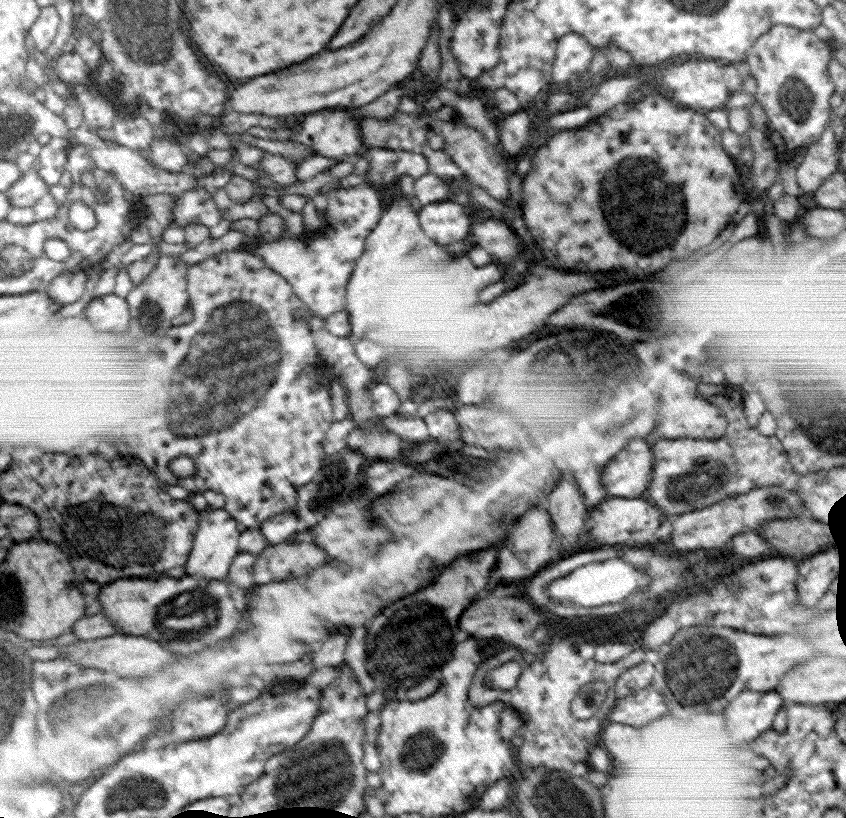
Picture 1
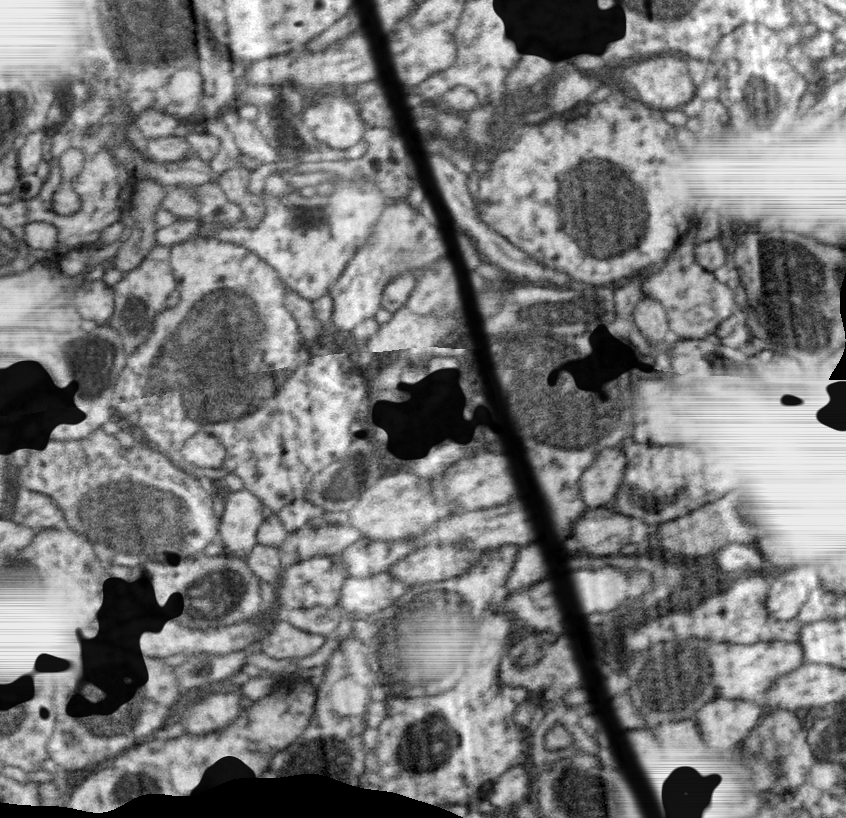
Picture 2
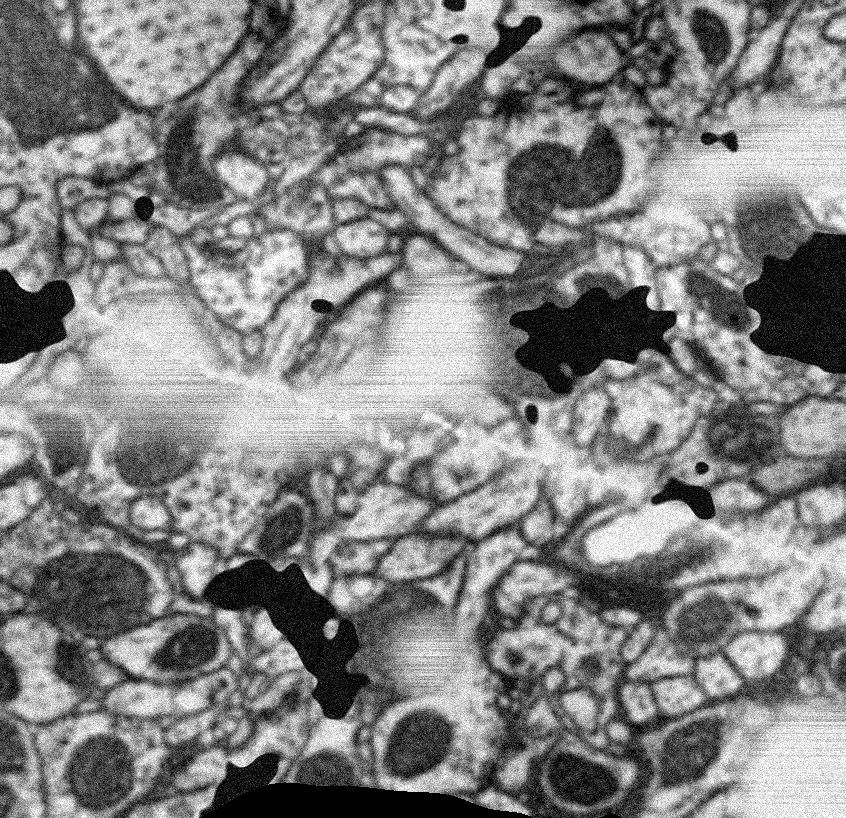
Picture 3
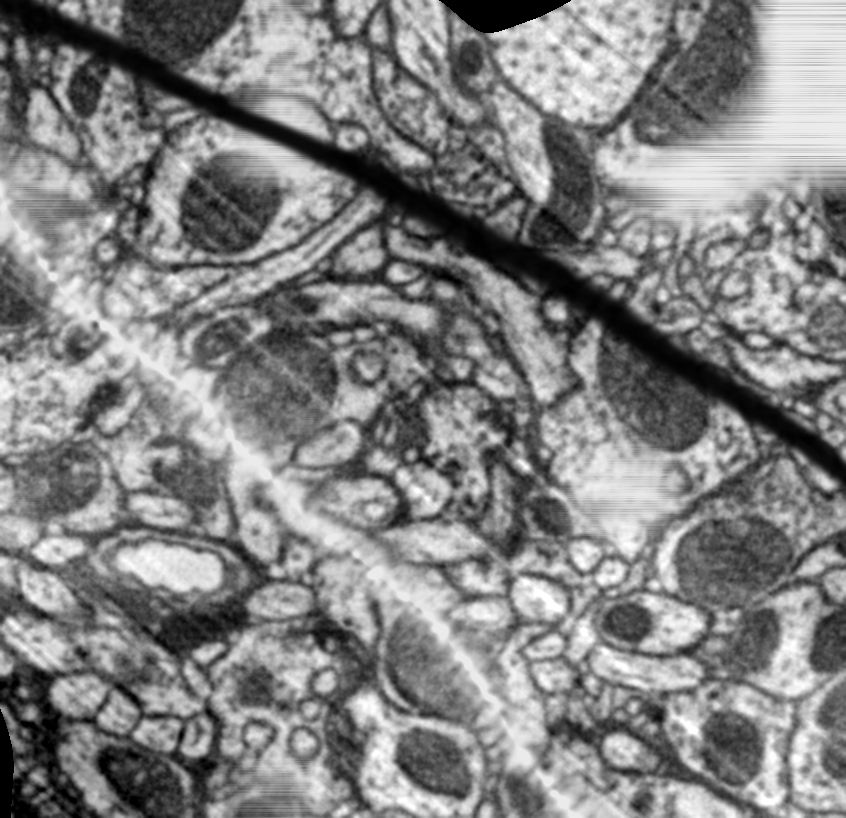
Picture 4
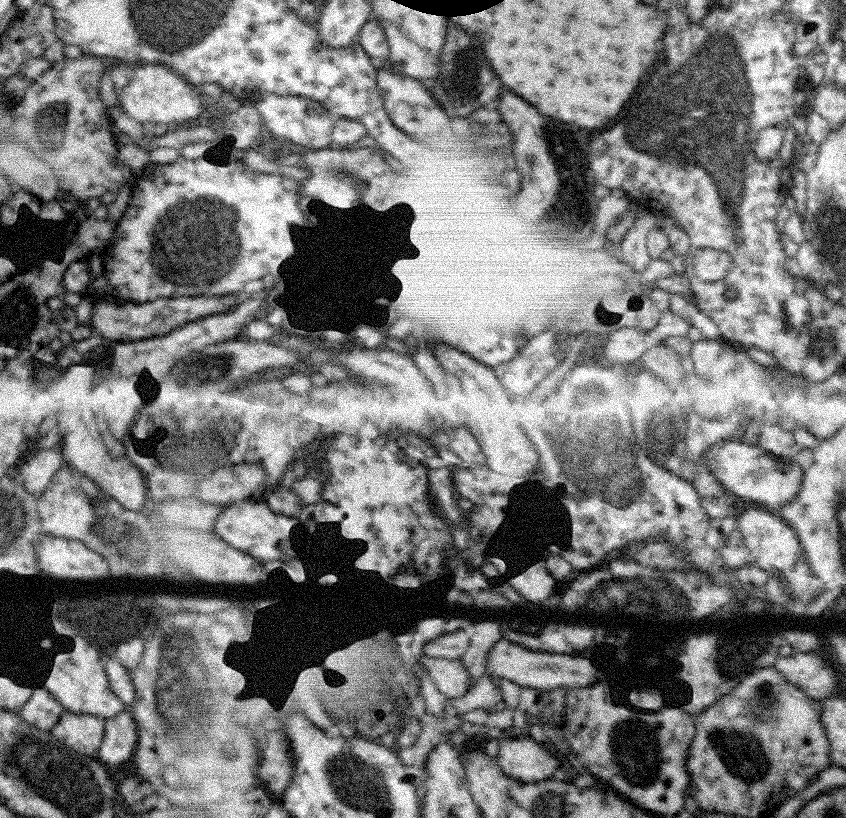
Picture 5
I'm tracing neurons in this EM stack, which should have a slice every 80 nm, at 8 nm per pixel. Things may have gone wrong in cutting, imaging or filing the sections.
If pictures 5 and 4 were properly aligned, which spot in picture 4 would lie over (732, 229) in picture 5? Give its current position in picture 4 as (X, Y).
(739, 215)

